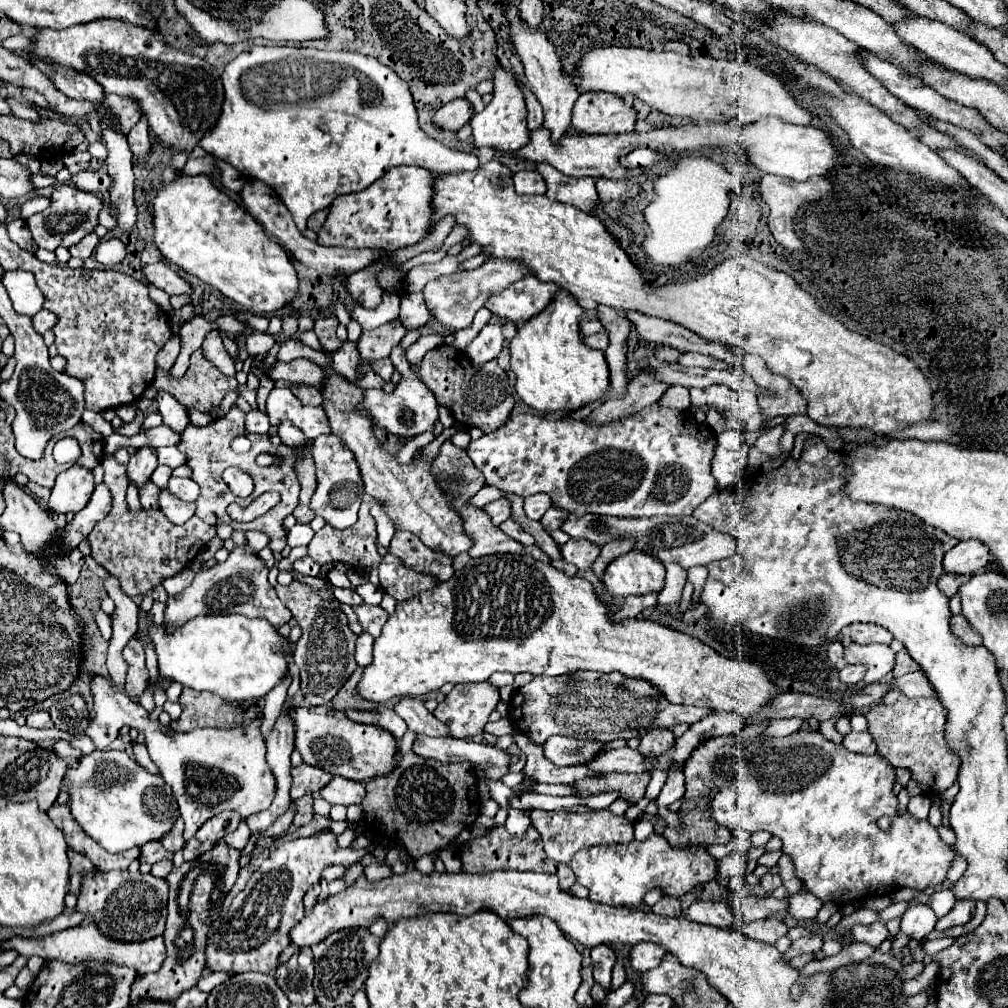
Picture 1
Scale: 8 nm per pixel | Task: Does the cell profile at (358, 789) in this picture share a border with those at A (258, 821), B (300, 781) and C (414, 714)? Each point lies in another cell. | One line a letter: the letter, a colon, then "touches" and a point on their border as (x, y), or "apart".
A: apart
B: touches (327, 783)
C: apart

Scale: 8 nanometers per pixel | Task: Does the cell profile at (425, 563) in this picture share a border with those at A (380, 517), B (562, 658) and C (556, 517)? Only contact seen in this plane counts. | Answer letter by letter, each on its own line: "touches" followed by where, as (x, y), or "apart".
A: touches (391, 539)
B: touches (447, 579)
C: apart

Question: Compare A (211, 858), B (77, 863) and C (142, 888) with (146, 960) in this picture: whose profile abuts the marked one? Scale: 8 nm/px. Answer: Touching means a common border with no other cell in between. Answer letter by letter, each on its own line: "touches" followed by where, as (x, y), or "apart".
A: touches (162, 962)
B: apart
C: touches (119, 939)

